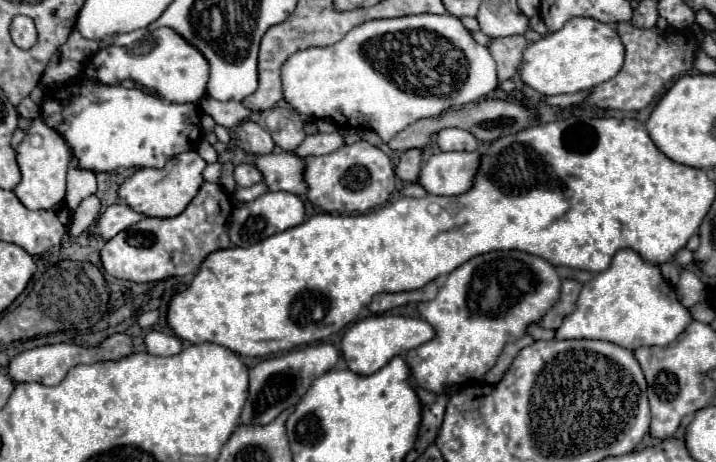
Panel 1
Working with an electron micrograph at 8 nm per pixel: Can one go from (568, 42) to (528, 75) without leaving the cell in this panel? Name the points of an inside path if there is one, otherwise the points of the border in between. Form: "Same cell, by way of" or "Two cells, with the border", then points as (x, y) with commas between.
Same cell, by way of (552, 65)

